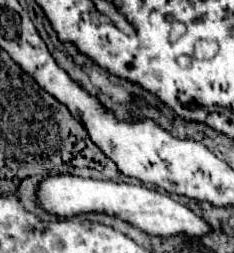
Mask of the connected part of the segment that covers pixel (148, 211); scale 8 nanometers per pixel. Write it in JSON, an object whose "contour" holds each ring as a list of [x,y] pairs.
{"contour":[[[75,175],[45,177],[37,185],[37,203],[47,213],[57,217],[75,217],[83,213],[107,213],[131,223],[133,227],[141,229],[147,235],[159,235],[159,237],[171,237],[171,235],[205,237],[215,231],[203,217],[195,215],[189,207],[173,201],[169,195],[131,183],[97,181],[97,179],[83,179]]]}

